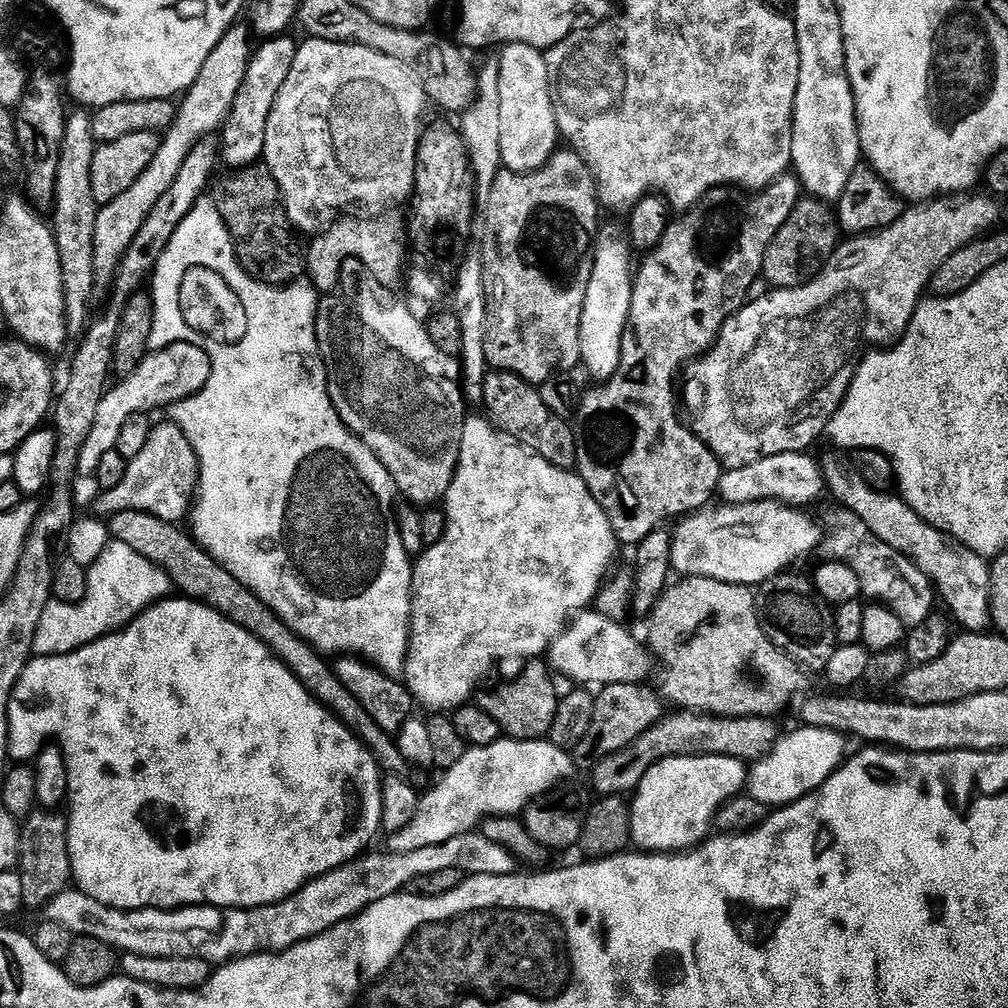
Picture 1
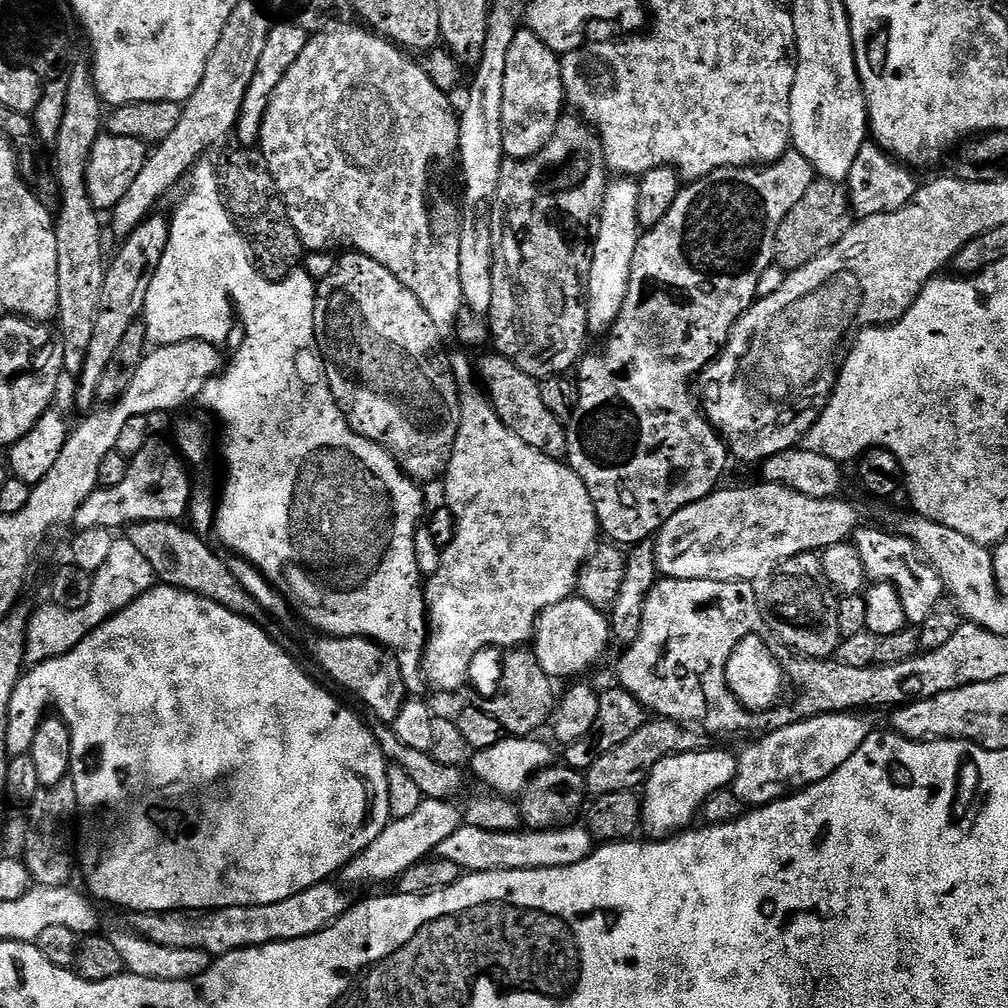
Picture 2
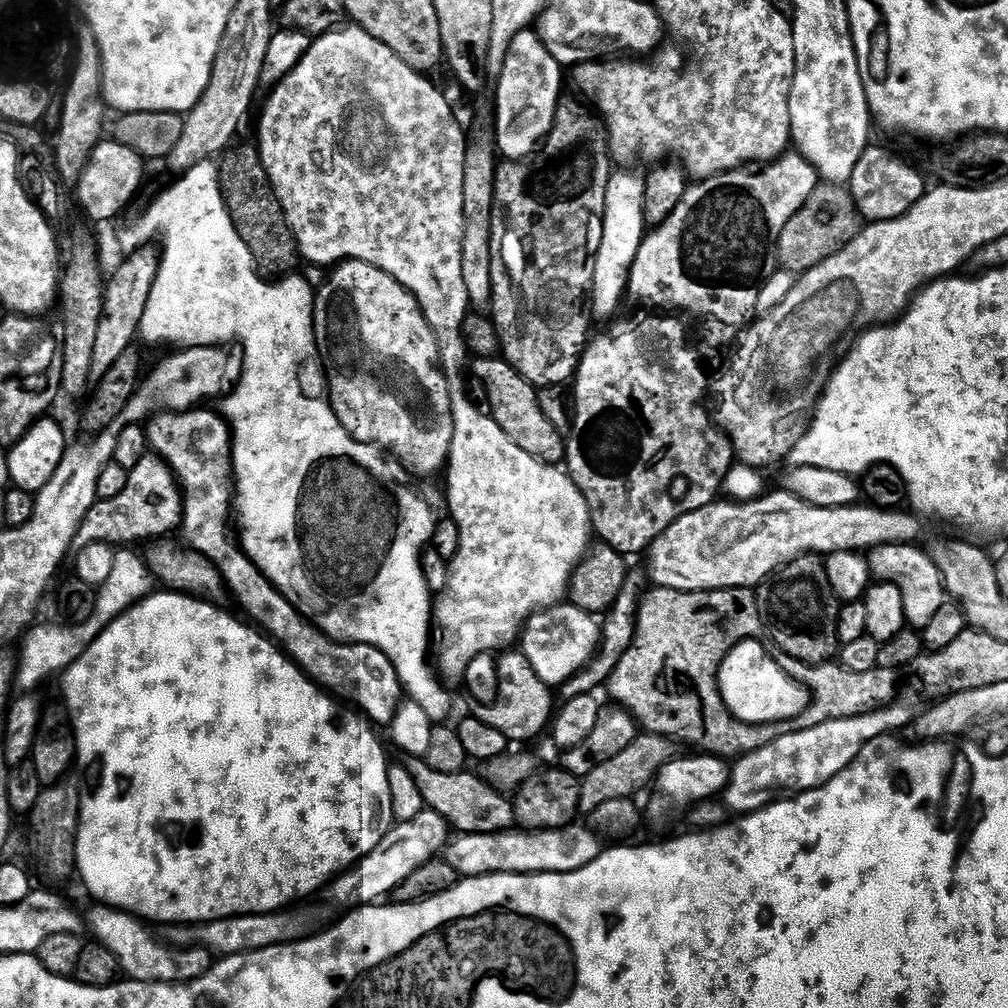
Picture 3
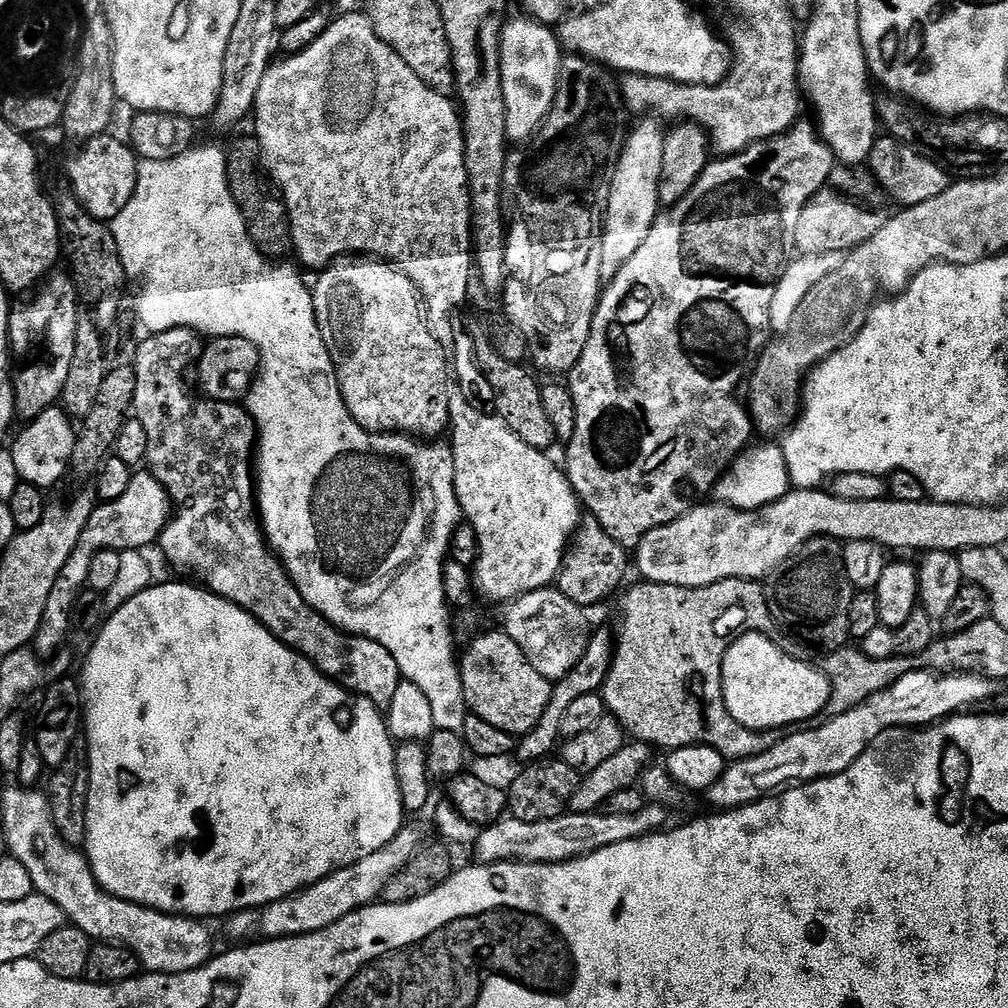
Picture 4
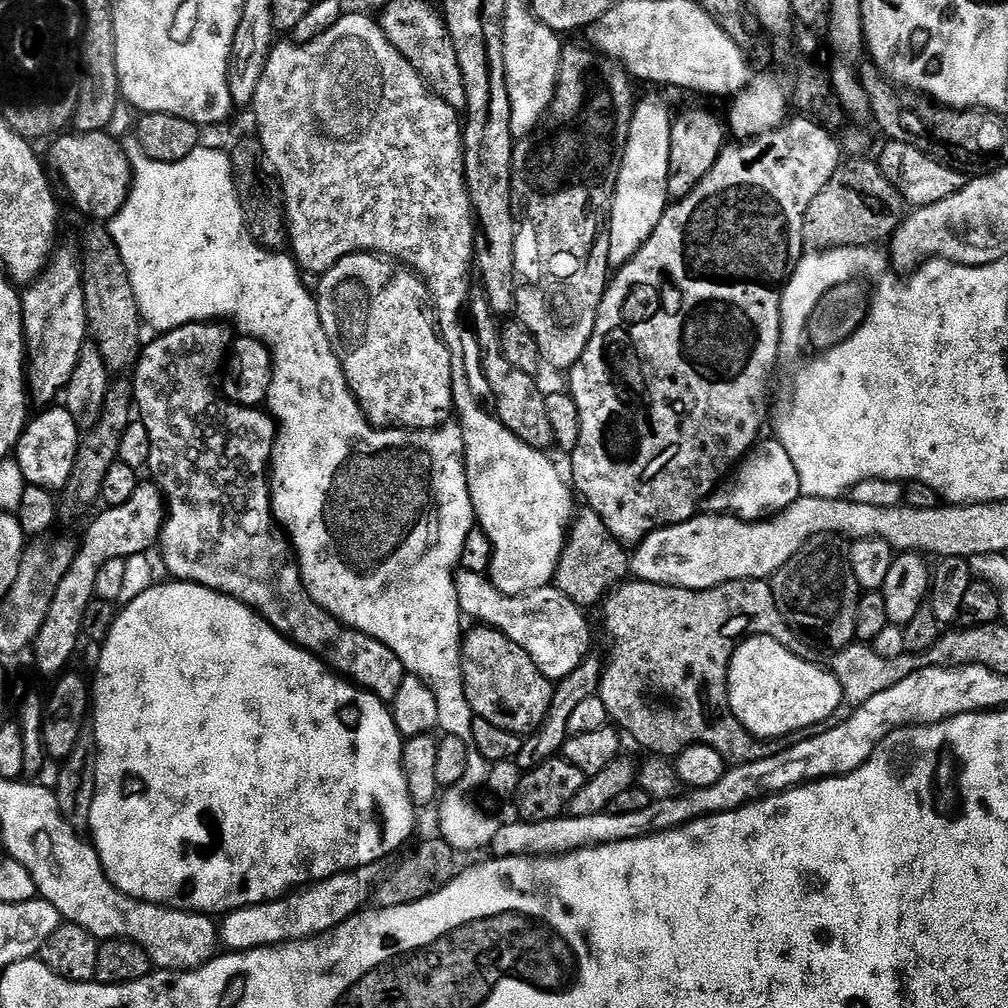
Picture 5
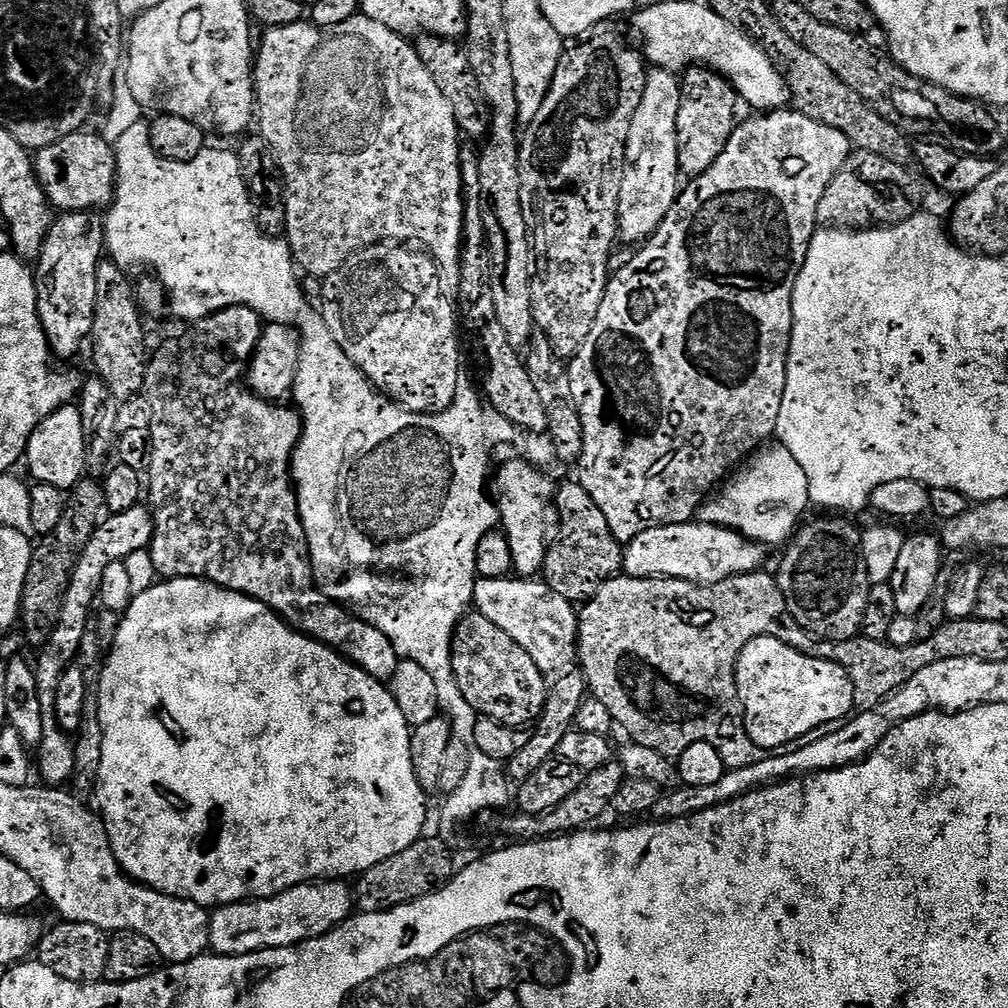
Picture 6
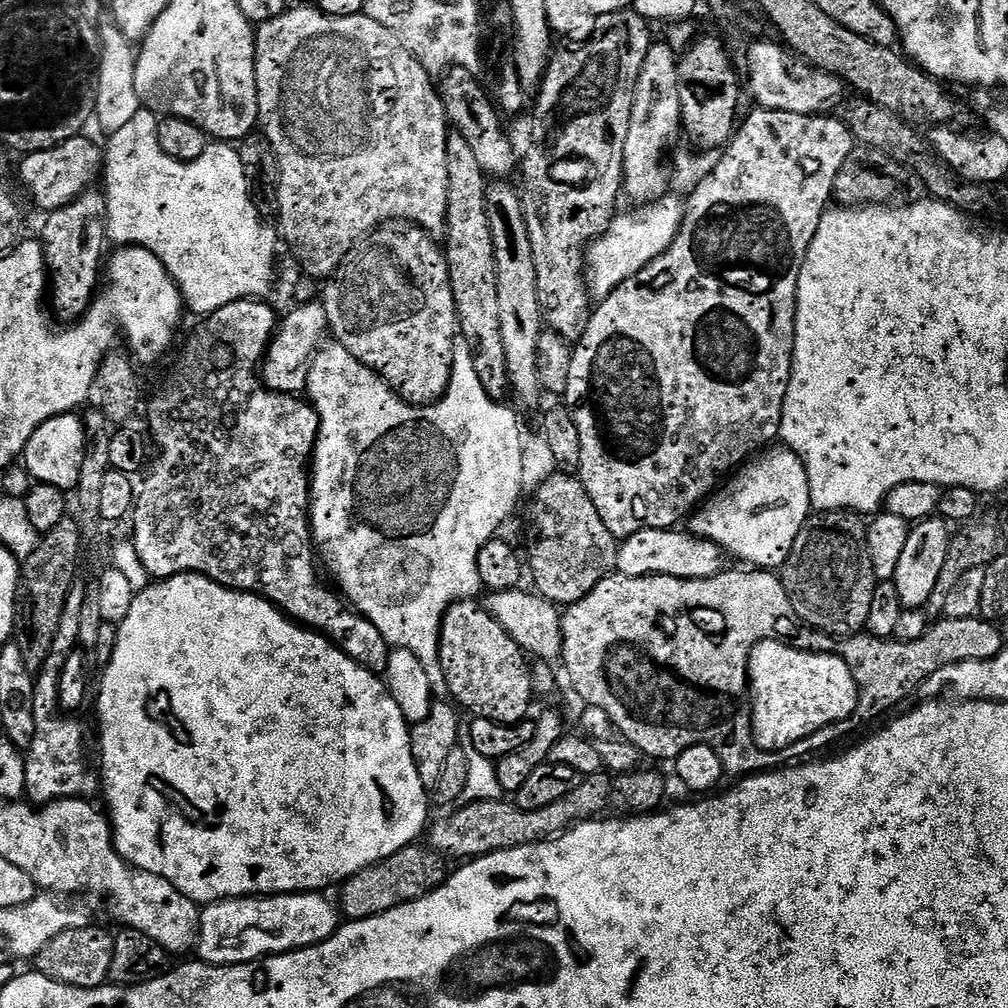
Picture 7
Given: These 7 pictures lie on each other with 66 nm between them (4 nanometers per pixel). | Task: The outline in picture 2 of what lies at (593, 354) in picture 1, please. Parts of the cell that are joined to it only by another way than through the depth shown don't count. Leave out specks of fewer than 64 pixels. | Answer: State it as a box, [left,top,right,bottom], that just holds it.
[588,178,642,336]

